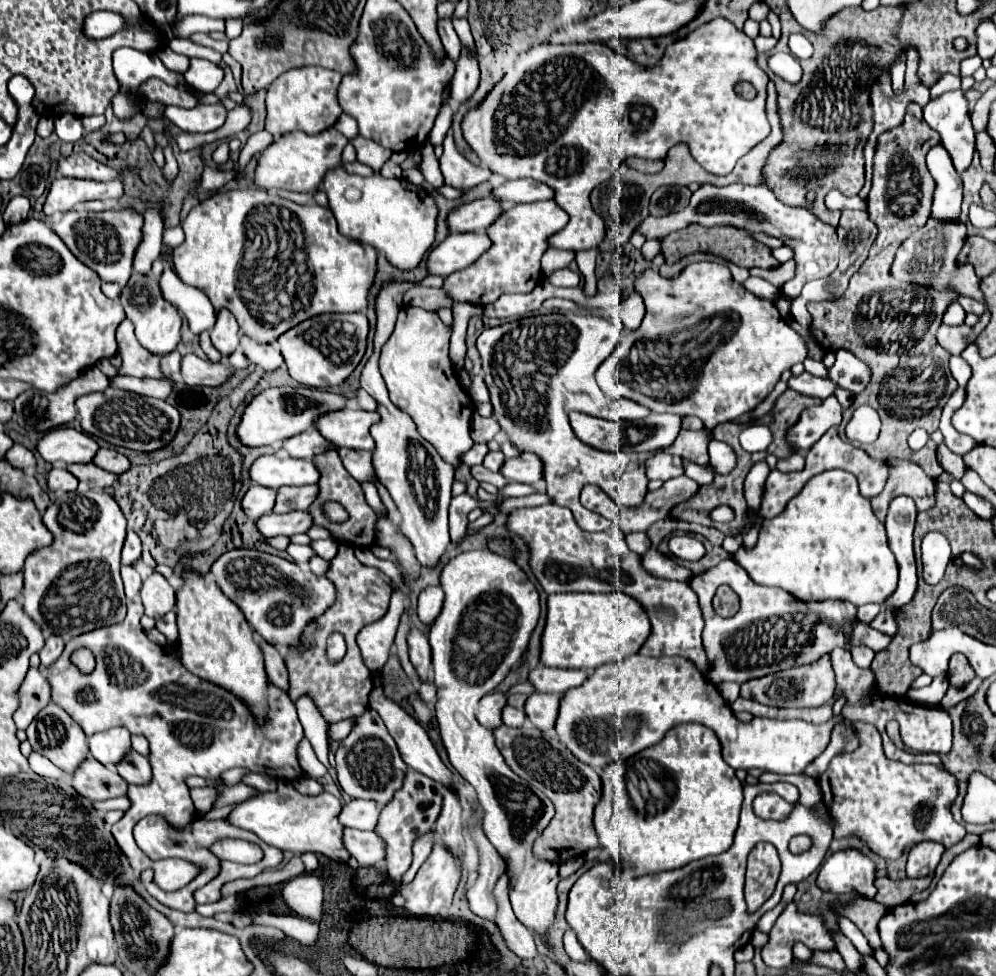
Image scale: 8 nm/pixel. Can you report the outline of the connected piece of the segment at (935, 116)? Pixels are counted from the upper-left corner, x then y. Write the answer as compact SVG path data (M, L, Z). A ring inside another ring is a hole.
M962 90L946 92L936 100L930 100L924 108L924 120L942 136L942 146L948 150L956 172L964 172L974 148L974 130L968 116L968 102Z

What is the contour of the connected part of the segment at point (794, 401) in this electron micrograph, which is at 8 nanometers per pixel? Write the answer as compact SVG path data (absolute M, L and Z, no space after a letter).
M786 390L774 404L774 408L756 420L756 424L766 424L772 432L772 444L768 448L770 454L776 454L778 458L786 458L790 456L794 450L784 442L784 432L786 428L790 428L802 410L814 406L814 404L820 404L822 400L820 398L812 398L812 396L802 396L794 390Z

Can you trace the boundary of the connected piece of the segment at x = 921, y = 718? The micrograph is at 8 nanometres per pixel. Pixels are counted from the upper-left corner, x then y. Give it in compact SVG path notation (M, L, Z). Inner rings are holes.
M834 648L834 652L832 652L832 666L834 666L834 672L836 672L838 690L844 690L846 700L848 700L844 710L842 710L842 714L848 720L872 722L880 730L880 734L882 734L884 754L890 760L896 760L896 762L902 762L902 764L918 764L918 762L922 762L922 764L940 764L940 762L934 762L926 754L930 754L930 752L946 754L950 750L950 746L952 746L952 720L950 720L950 716L942 708L922 708L922 706L914 704L912 700L908 700L906 696L900 696L900 698L880 696L874 690L874 686L872 686L874 684L874 674L870 670L858 668L852 662L850 652L846 648ZM888 720L898 720L900 722L902 740L906 742L906 746L910 746L912 750L918 750L918 752L906 752L906 750L896 748L896 744L886 734L886 722Z

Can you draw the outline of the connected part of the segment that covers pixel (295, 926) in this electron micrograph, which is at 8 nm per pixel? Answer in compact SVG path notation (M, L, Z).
M264 914L258 916L254 920L256 924L268 924L268 926L276 926L280 930L286 932L286 936L302 942L302 944L314 944L318 938L318 924L308 922L304 918L296 918L296 916L272 916L272 914Z

